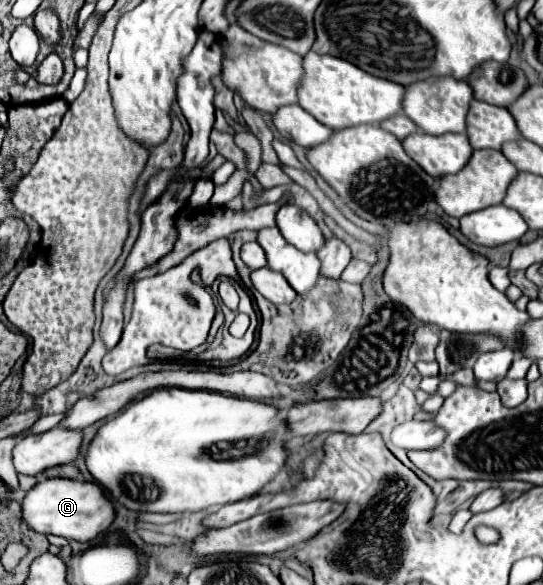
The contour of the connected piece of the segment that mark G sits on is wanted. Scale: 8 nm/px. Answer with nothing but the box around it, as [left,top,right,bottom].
[21,479,115,541]

